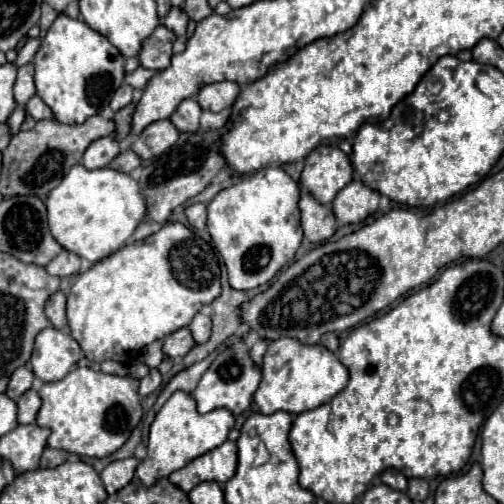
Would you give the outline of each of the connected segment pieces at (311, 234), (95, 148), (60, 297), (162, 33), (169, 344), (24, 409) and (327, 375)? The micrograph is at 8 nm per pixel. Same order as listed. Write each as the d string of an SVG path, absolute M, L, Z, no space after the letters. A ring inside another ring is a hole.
M308 192L302 194L300 202L300 224L304 230L304 238L310 242L324 242L336 232L336 218L330 206L322 206Z
M112 136L106 138L98 138L94 140L88 150L82 156L82 166L86 166L88 170L98 170L98 168L106 168L110 166L110 162L118 156L118 142Z
M56 292L48 298L46 316L54 328L66 328L66 296L62 292Z
M160 24L152 32L152 36L146 38L146 42L142 42L140 64L144 68L152 68L152 70L164 70L166 66L170 66L174 38L178 38L178 36Z
M180 328L180 330L176 330L174 334L170 334L170 336L164 338L162 350L164 350L166 356L178 358L178 356L186 356L194 344L196 344L196 342L194 342L194 338L192 338L190 328Z
M28 390L26 394L22 394L22 398L18 398L18 424L32 424L38 410L40 410L40 396L36 390Z
M280 338L270 342L262 362L262 382L254 394L254 402L262 414L284 410L288 414L302 414L328 404L348 382L348 370L338 356L322 344L306 346L294 338Z

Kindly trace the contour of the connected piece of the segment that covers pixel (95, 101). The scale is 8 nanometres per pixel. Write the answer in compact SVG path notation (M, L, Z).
M58 14L34 56L36 94L62 124L82 124L90 116L104 114L112 94L124 80L122 54L86 22Z

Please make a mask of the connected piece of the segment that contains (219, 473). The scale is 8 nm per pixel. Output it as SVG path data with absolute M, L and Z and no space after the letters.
M226 440L222 446L194 458L188 466L170 474L170 482L188 494L196 484L206 480L214 480L218 484L228 482L236 474L236 466L238 466L236 444Z

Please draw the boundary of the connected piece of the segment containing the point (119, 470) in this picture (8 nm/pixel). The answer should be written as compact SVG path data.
M126 458L126 460L114 460L110 462L102 472L100 478L104 482L104 488L108 494L116 494L118 490L122 490L134 476L138 466L136 458Z

